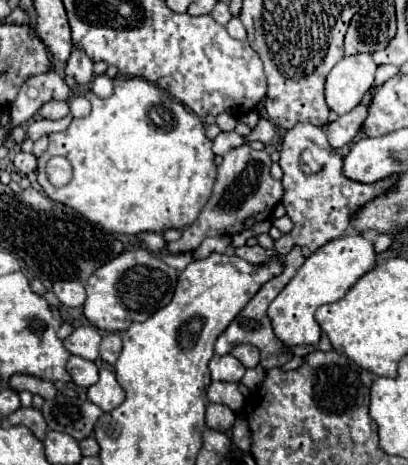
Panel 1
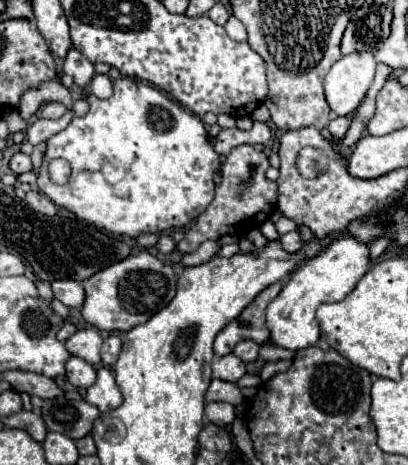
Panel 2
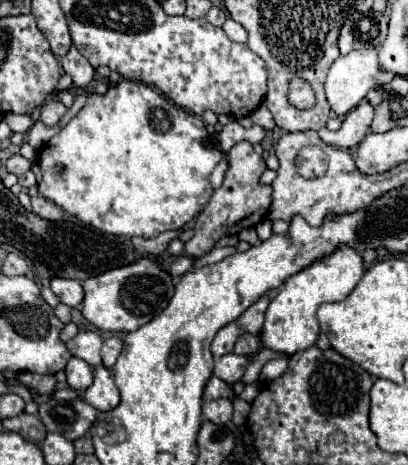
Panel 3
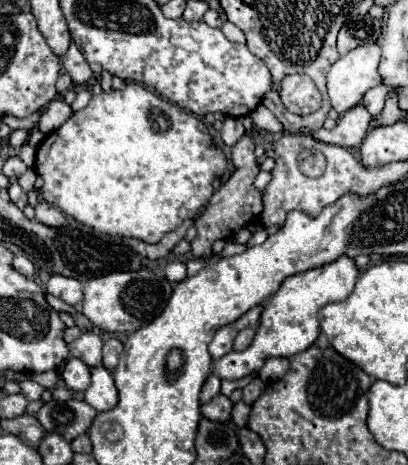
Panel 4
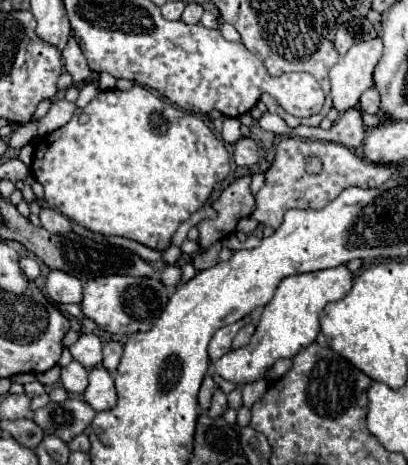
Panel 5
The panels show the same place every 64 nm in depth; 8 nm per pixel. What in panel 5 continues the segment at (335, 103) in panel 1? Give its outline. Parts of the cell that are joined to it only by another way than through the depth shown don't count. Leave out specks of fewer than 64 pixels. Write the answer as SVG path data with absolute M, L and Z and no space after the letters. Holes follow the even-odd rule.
M374 38L360 42L348 50L344 58L330 70L330 96L334 108L344 114L354 108L364 90L374 86L374 68L382 56L382 42Z

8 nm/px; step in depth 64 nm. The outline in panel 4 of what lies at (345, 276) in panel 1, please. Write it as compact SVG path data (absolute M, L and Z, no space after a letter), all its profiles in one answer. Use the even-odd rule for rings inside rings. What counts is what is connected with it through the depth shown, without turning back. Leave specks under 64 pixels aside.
M342 254L338 260L294 274L286 278L280 286L280 290L268 300L268 306L262 312L258 332L254 336L254 342L244 352L230 352L218 360L214 360L214 374L222 380L240 380L246 374L260 370L262 364L268 358L284 356L290 358L306 348L310 348L318 334L320 334L320 322L318 322L318 310L330 302L340 302L350 296L354 290L354 284L358 280L358 266L354 258Z

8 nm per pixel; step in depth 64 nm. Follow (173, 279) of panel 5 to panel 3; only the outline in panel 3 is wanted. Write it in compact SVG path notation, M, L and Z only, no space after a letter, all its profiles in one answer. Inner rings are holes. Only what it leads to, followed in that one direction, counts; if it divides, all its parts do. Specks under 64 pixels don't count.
M178 256L178 258L172 262L170 272L172 272L172 276L180 276L180 274L188 272L192 266L194 266L194 258L188 258L188 256Z

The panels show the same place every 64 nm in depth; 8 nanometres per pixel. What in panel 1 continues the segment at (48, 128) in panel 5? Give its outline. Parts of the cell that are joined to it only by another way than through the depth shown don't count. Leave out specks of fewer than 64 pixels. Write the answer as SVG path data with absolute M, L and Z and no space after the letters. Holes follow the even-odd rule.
M50 100L50 102L46 102L46 104L38 110L38 114L40 114L42 118L50 118L50 120L60 120L60 118L64 118L68 112L70 112L68 104L66 104L66 102L58 102L58 100Z

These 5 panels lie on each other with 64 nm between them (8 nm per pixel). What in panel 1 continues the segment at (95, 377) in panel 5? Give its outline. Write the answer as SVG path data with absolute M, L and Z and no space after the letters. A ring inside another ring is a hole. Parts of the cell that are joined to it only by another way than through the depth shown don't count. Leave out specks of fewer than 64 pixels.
M100 368L100 380L88 388L88 400L104 412L110 412L124 402L124 396L124 388L118 384L114 372L110 368Z

